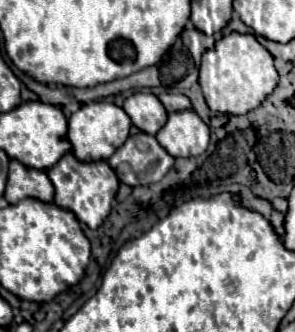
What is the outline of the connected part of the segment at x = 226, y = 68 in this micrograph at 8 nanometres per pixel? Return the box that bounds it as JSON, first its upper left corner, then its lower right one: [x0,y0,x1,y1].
[198,33,278,115]

